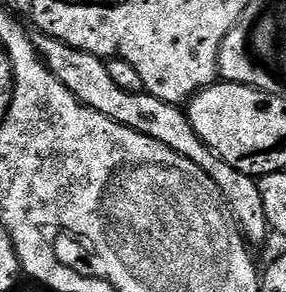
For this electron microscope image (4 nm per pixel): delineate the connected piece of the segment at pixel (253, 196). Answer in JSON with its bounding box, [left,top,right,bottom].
[35,35,270,242]

